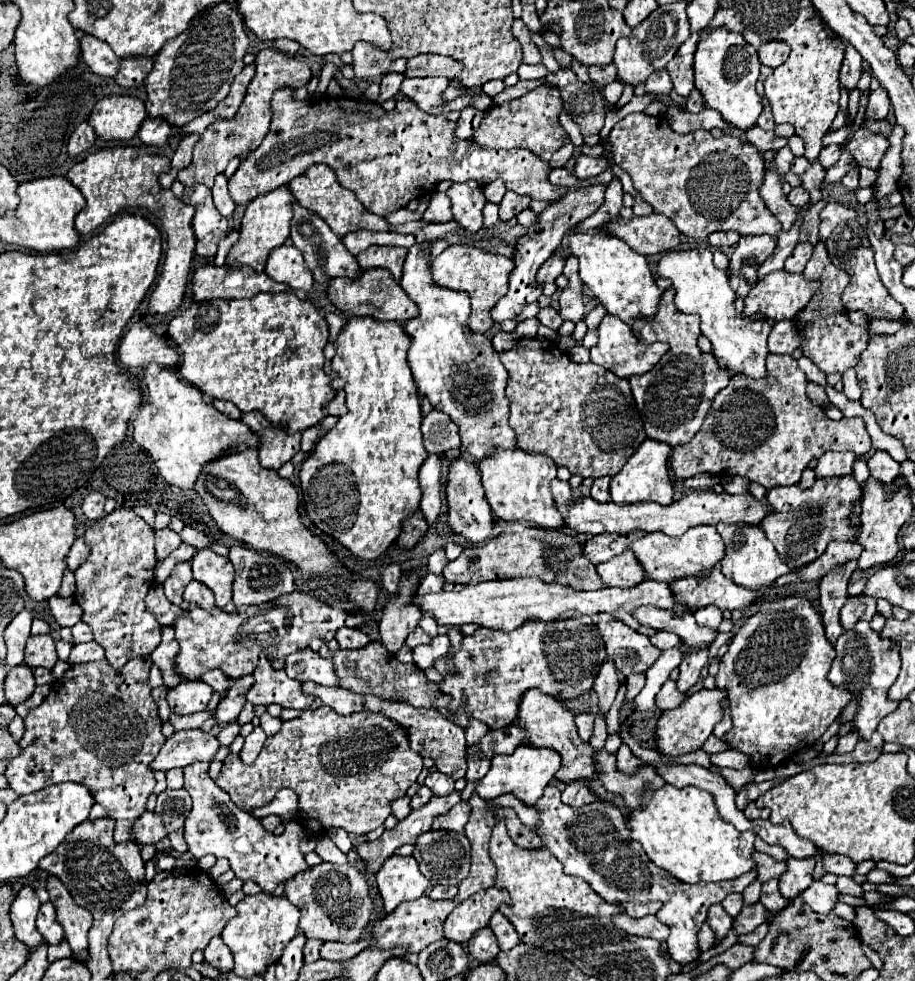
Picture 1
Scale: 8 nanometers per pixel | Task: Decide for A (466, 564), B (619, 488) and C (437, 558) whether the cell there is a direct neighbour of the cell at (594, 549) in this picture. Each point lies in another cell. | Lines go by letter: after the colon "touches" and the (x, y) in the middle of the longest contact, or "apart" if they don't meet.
A: touches (587, 556)
B: apart
C: apart

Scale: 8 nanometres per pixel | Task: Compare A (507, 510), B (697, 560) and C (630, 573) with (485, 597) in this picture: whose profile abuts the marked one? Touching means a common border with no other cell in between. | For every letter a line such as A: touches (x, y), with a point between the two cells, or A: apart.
A: apart
B: touches (659, 581)
C: touches (625, 587)

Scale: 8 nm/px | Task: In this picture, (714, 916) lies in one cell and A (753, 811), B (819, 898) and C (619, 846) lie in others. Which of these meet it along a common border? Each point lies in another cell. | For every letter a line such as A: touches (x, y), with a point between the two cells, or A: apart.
A: apart
B: apart
C: touches (709, 908)

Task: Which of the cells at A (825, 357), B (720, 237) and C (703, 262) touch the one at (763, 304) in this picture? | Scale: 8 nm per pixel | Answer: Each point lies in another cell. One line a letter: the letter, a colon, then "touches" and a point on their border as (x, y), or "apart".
A: touches (812, 295)
B: apart
C: touches (747, 317)

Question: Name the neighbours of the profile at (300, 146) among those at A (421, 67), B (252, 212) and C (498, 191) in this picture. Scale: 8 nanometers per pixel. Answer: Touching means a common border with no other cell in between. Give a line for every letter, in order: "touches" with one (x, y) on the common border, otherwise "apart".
A: apart
B: touches (266, 192)
C: touches (495, 180)

